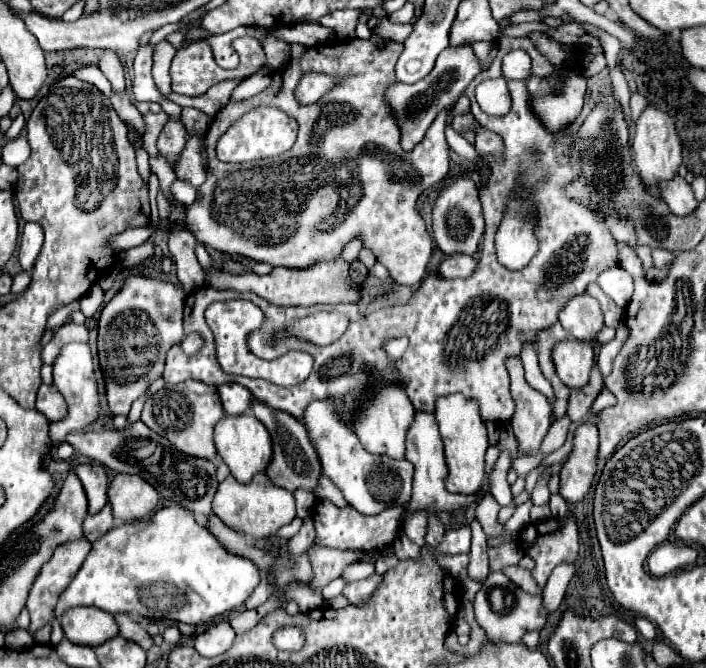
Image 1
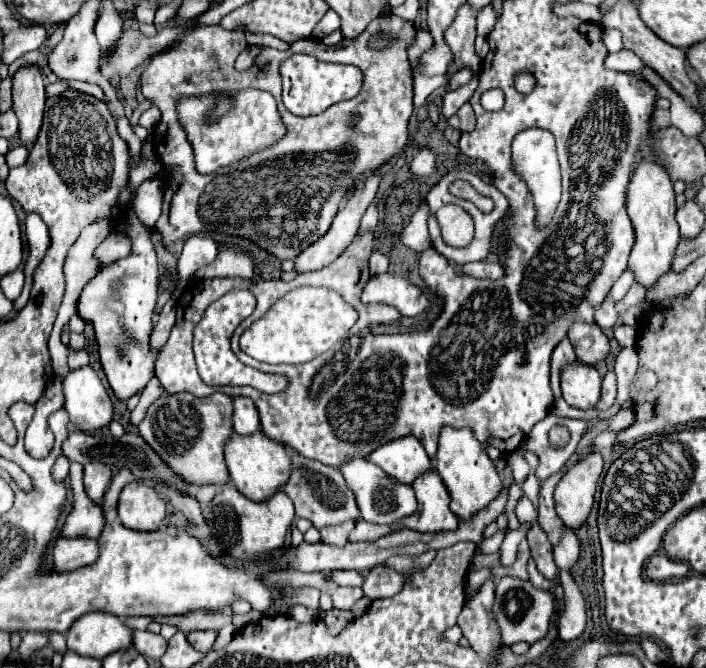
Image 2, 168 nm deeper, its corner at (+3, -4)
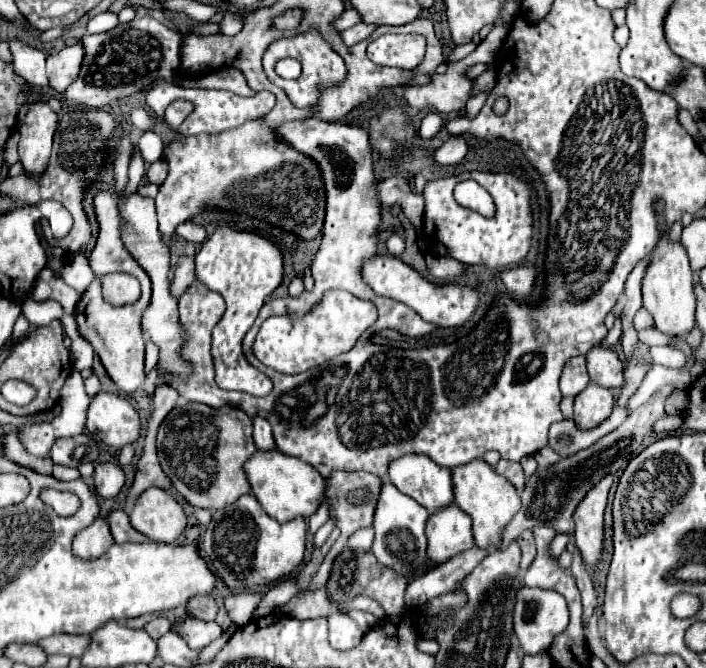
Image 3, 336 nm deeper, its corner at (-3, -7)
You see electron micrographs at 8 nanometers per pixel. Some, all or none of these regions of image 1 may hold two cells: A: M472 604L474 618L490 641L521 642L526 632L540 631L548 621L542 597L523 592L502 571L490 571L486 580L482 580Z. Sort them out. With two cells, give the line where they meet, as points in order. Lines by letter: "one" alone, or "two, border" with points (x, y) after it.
A: one

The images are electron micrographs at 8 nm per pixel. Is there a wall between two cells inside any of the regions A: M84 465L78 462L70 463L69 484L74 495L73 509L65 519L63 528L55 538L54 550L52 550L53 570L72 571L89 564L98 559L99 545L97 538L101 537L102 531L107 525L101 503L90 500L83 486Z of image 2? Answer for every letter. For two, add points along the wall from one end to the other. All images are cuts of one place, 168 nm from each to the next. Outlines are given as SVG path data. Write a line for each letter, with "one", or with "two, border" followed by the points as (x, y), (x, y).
A: two, border (58, 535), (72, 537), (83, 535), (96, 539)

